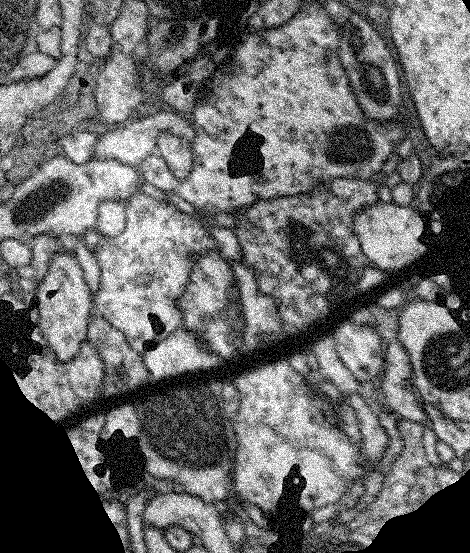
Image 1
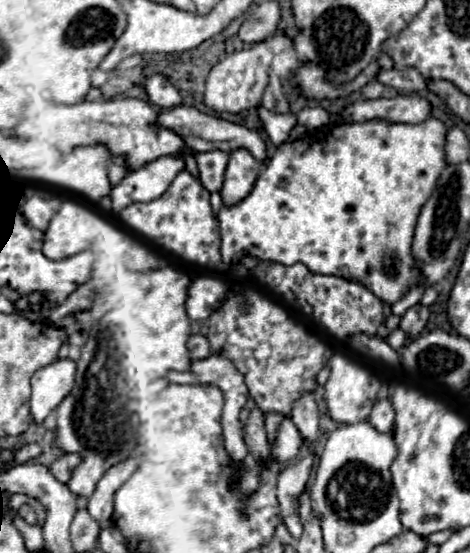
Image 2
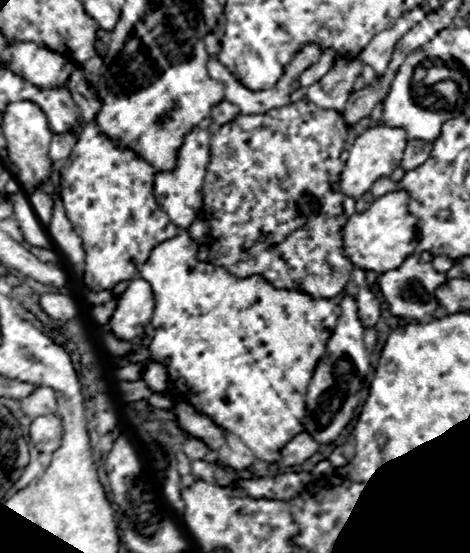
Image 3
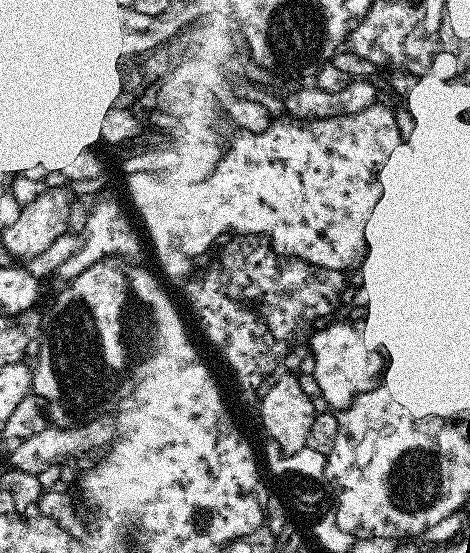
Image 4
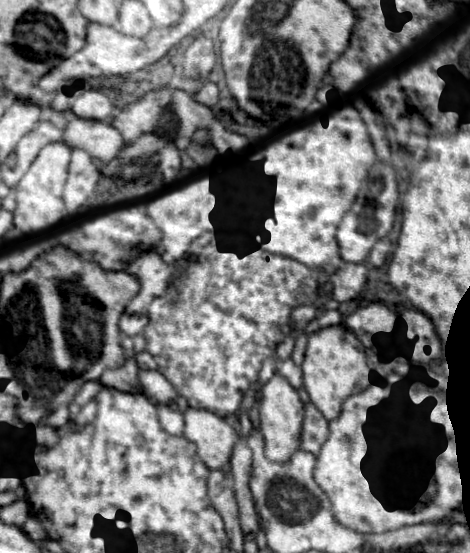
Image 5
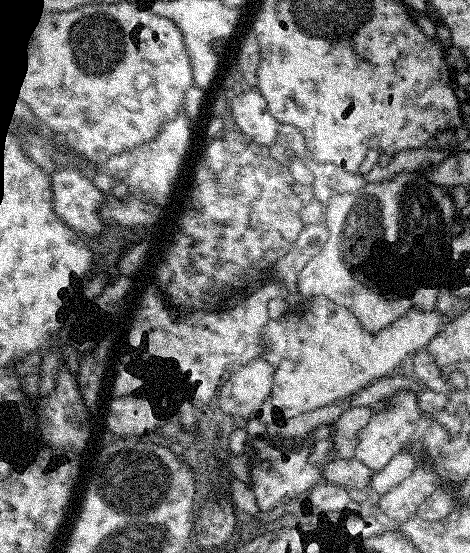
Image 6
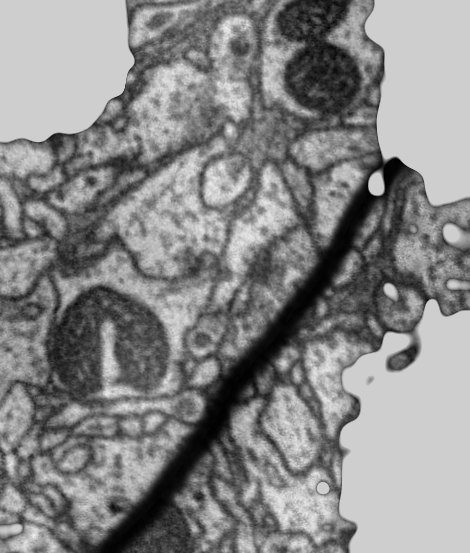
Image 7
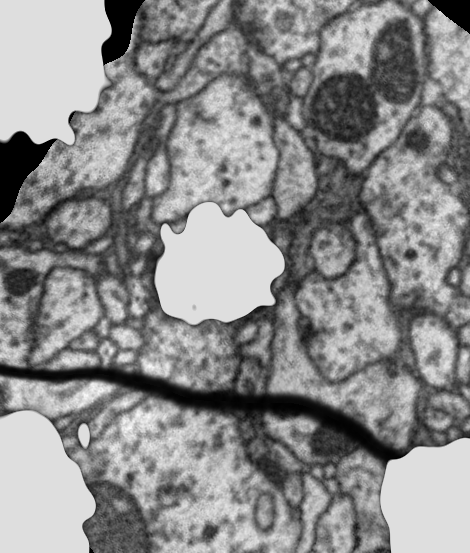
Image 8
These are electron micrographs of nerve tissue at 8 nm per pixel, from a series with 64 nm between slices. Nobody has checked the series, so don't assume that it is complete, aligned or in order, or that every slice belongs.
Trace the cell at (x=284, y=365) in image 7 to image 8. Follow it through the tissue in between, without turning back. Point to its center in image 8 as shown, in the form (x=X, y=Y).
(x=122, y=336)

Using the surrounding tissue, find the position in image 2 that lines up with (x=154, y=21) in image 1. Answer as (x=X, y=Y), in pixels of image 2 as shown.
(x=305, y=49)

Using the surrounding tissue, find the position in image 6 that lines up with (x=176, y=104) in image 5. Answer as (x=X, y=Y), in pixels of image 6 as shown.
(x=242, y=487)

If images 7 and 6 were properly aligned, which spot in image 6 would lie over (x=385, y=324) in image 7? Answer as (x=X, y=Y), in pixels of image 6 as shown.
(x=112, y=203)

